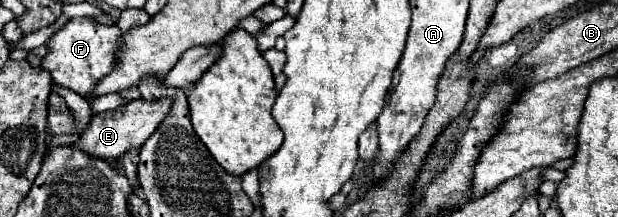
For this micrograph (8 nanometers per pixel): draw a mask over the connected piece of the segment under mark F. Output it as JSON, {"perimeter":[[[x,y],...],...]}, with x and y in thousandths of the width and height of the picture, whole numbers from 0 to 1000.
{"perimeter":[[[120,78],[104,134],[97,134],[78,189],[81,235],[68,272],[68,309],[84,346],[84,373],[91,392],[117,410],[120,429],[146,465],[152,447],[159,373],[165,373],[181,327],[181,309],[188,309],[194,189],[197,189],[197,143],[188,115],[175,124],[155,106],[146,78]]]}

